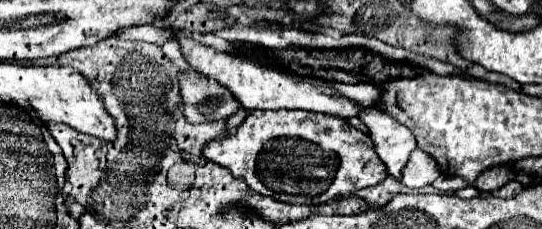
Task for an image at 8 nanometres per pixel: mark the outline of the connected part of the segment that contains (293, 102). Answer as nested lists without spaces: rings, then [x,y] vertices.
[[[157,18],[153,22],[153,26],[169,32],[173,36],[173,40],[179,42],[179,50],[181,50],[183,58],[187,60],[187,64],[195,72],[217,80],[223,88],[227,88],[235,96],[235,100],[243,108],[249,108],[249,110],[257,110],[257,108],[259,110],[309,110],[309,112],[323,112],[323,114],[331,114],[331,116],[339,116],[339,118],[357,116],[361,110],[361,106],[357,102],[347,100],[345,96],[341,96],[339,92],[335,92],[331,88],[319,88],[313,84],[305,84],[301,80],[295,80],[295,78],[289,78],[289,76],[277,72],[275,68],[253,62],[245,56],[237,56],[237,54],[223,52],[223,50],[217,50],[207,44],[201,44],[195,38],[185,36],[179,28],[173,28],[173,26],[165,28],[165,20],[161,20],[161,18]]]

